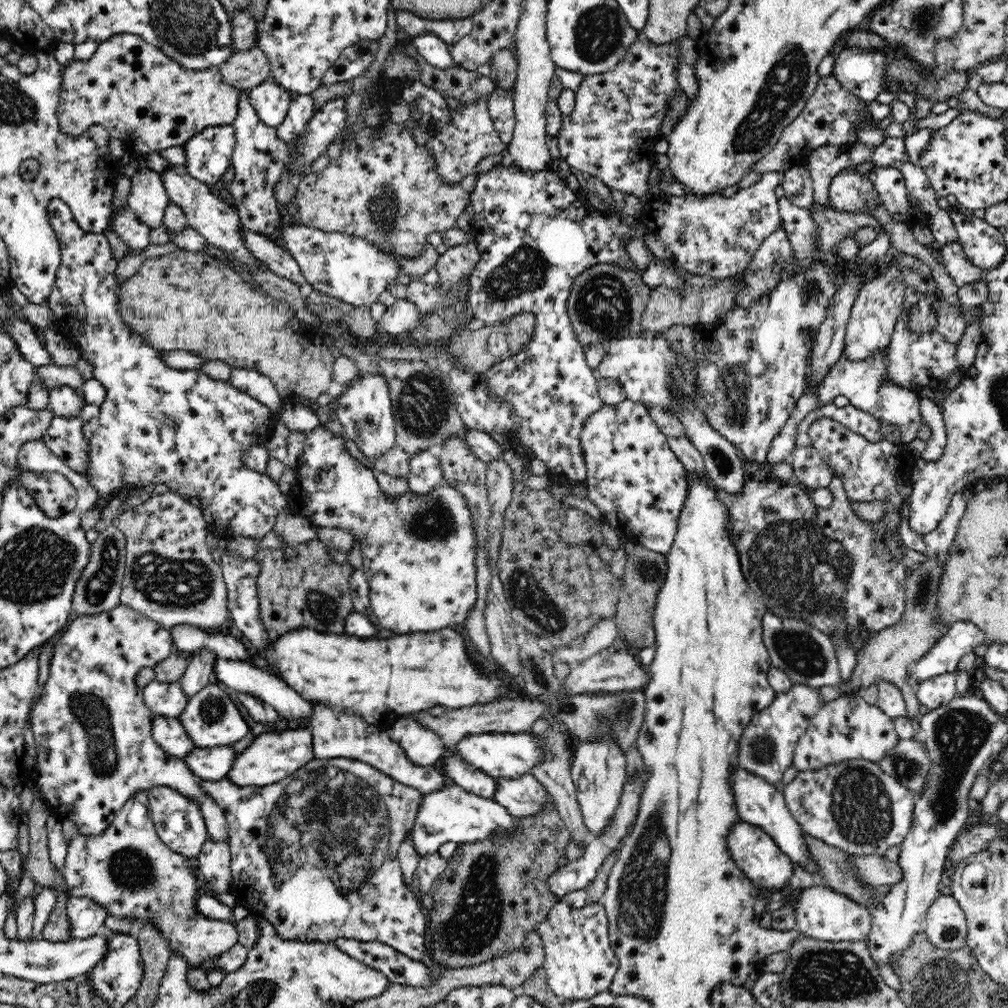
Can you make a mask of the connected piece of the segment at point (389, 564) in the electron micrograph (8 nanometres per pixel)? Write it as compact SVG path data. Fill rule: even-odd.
M324 425L304 434L303 462L298 466L298 486L308 500L304 506L314 512L306 518L320 528L348 529L352 537L361 541L362 567L370 585L370 607L378 618L378 627L384 634L437 631L461 627L477 599L476 546L472 528L472 514L466 499L454 487L442 483L428 495L418 497L408 490L400 499L388 501L375 478L375 472L360 464L346 449L342 436L336 436ZM324 470L336 474L330 490L319 486Z

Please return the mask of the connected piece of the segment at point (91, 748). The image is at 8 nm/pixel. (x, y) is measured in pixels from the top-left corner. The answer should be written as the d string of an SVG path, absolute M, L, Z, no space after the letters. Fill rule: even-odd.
M120 603L115 609L101 612L100 614L93 615L78 615L75 620L68 624L65 628L64 634L61 638L51 642L53 653L51 661L49 662L49 675L48 680L43 684L42 696L36 702L33 711L31 712L31 729L34 735L34 743L36 743L37 762L39 768L38 780L36 780L37 788L39 788L44 801L46 801L47 808L51 814L56 815L60 819L71 819L75 822L78 832L82 835L99 835L102 834L116 817L120 810L123 808L124 803L138 790L150 790L152 786L169 786L183 794L186 798L191 798L198 803L200 807L207 833L209 838L214 842L229 842L228 836L228 823L224 811L218 806L218 803L204 793L204 789L200 783L196 781L197 776L186 766L186 763L165 750L160 748L160 745L153 739L152 736L152 711L146 707L143 700L142 689L136 684L136 676L142 668L153 668L159 662L162 662L168 655L175 651L174 642L171 637L170 629L164 628L161 624L150 620L141 612L134 610L130 606Z

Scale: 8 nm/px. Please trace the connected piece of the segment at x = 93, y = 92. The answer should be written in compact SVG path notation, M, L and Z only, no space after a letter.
M124 33L115 34L101 42L92 58L74 59L65 65L60 90L58 123L66 135L82 134L89 126L102 125L112 138L118 138L125 149L137 155L164 150L184 143L209 126L232 125L236 120L239 90L230 87L220 75L218 68L187 70L180 63L164 54L160 48L142 37Z

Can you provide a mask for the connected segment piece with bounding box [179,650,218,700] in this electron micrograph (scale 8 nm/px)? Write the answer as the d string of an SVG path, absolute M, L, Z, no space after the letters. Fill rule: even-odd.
M200 650L199 653L189 656L189 663L179 682L189 700L210 684L210 677L213 674L213 666L217 658L218 656L213 653L213 650L212 652Z

